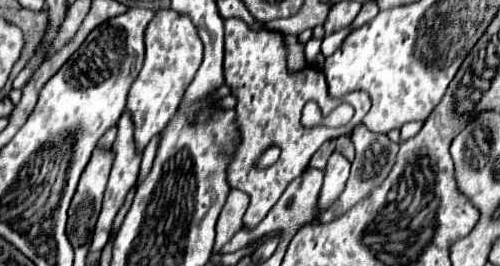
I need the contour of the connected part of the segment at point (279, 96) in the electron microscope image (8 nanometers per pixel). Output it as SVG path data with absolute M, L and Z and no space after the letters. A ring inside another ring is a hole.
M238 19L224 21L224 77L226 85L232 89L232 95L238 99L236 105L236 121L242 133L242 145L234 155L234 161L228 169L228 183L232 189L240 189L250 197L250 207L243 217L246 227L256 227L274 203L280 199L282 191L306 171L310 157L320 149L320 145L328 139L336 139L340 135L348 135L362 121L371 107L371 100L364 91L352 91L342 99L334 99L328 95L326 77L320 69L306 67L300 73L288 73L286 69L286 47L284 39L278 32L270 30L252 30ZM308 101L316 101L322 107L322 115L326 117L340 103L350 103L354 107L354 117L348 125L332 129L332 127L304 127L300 123L302 107ZM272 145L282 149L280 159L270 167L256 167L256 159Z

